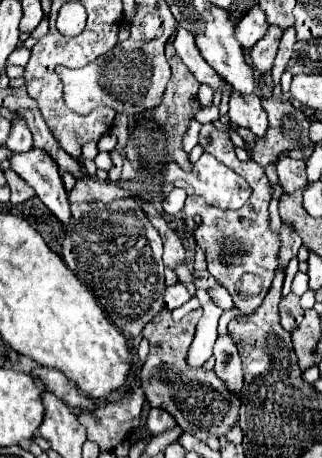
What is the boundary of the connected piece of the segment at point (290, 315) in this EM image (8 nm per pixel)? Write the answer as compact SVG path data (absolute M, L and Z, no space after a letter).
M288 294L286 298L282 298L282 302L280 302L280 322L288 332L294 326L298 326L298 322L302 322L302 316L304 316L304 310L302 310L300 298L296 294Z

